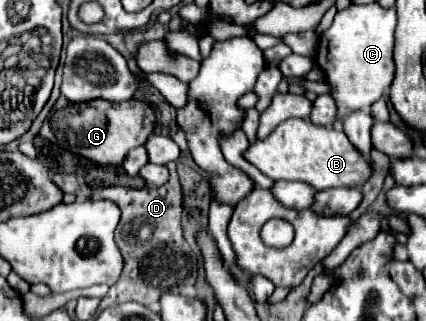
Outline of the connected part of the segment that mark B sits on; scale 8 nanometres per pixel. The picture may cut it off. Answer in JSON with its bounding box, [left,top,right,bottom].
[243,118,371,190]

